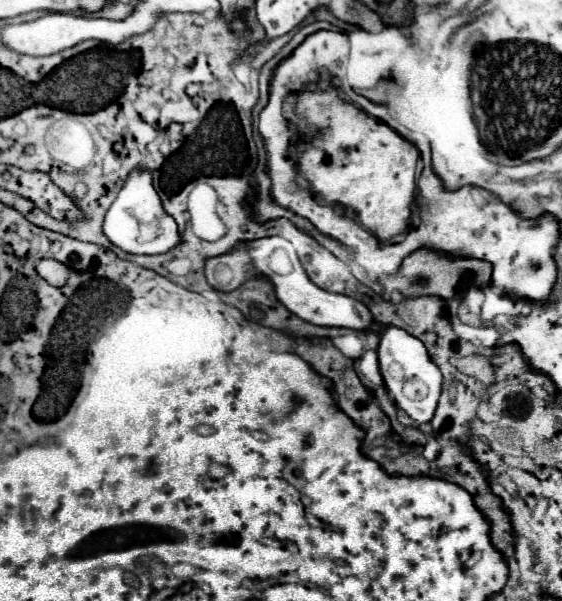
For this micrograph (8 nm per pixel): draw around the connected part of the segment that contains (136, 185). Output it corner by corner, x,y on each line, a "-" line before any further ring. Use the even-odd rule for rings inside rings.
133,170
111,204
105,222
103,222
103,234
109,238
109,242
117,248
121,248
127,254
163,254
179,244
179,232
177,224
171,216
165,216
161,208
161,200
151,184
151,174
145,170

